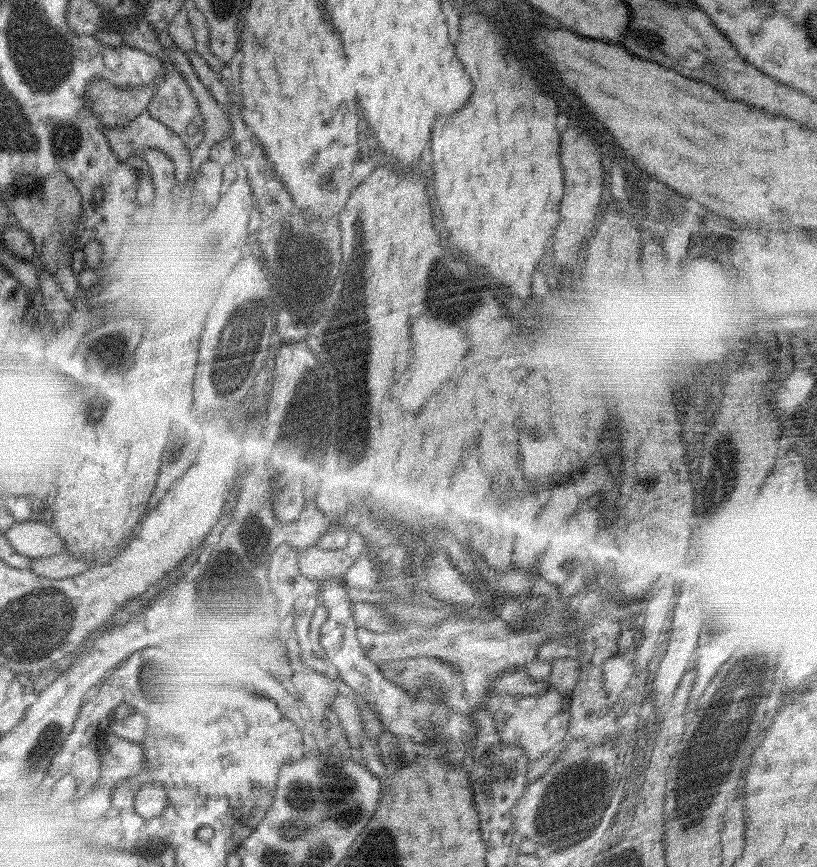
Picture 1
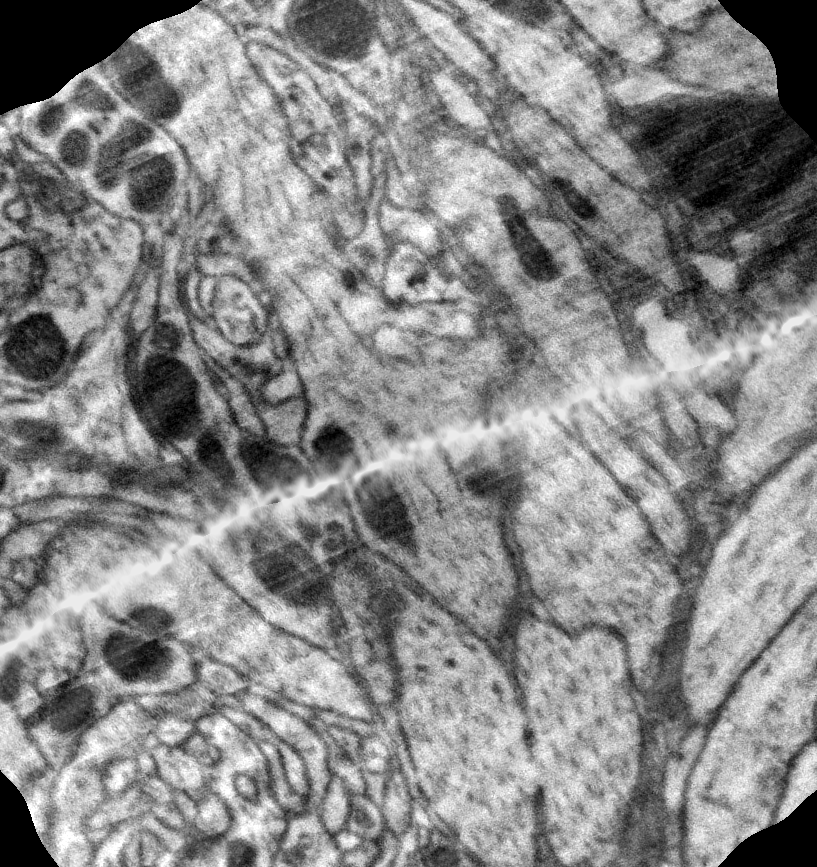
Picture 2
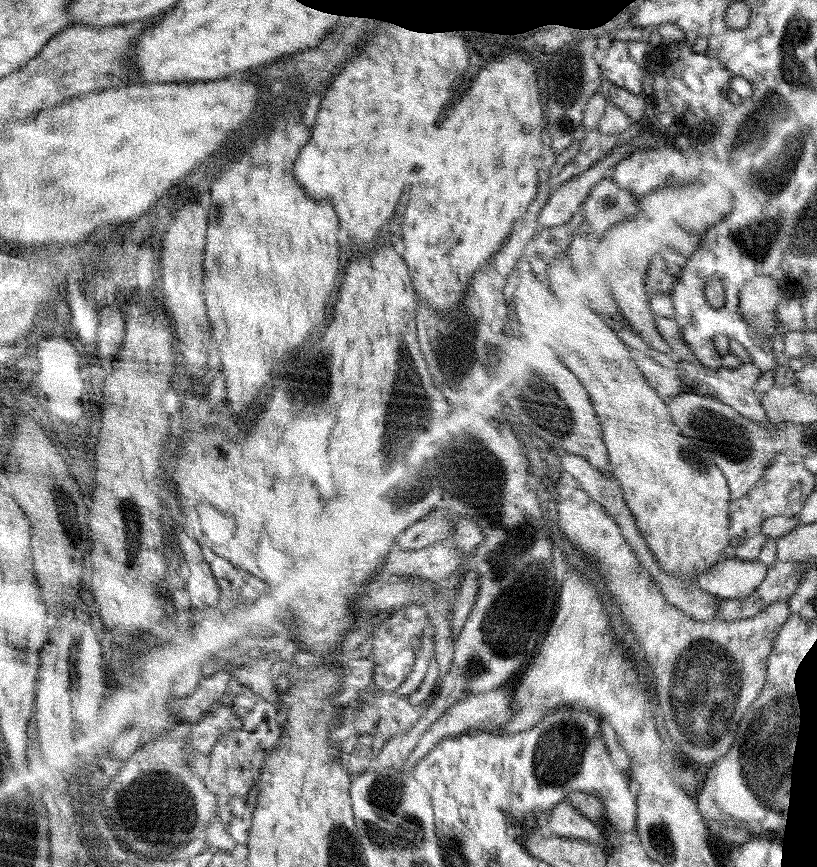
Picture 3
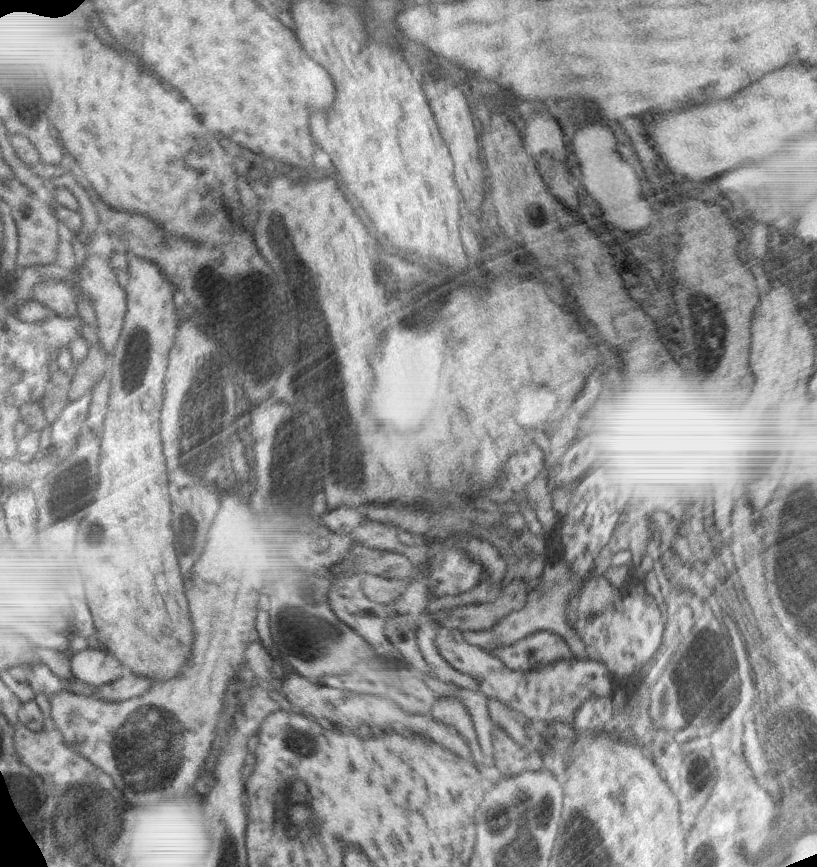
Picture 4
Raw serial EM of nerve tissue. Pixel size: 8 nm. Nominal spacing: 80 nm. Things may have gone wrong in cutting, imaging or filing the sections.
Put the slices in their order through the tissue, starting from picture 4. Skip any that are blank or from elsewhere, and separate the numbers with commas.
4, 1, 3, 2

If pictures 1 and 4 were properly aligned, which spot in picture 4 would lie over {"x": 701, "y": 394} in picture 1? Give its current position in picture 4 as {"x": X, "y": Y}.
{"x": 663, "y": 286}

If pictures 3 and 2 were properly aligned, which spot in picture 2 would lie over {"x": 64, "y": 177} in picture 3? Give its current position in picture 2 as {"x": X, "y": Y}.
{"x": 810, "y": 502}

